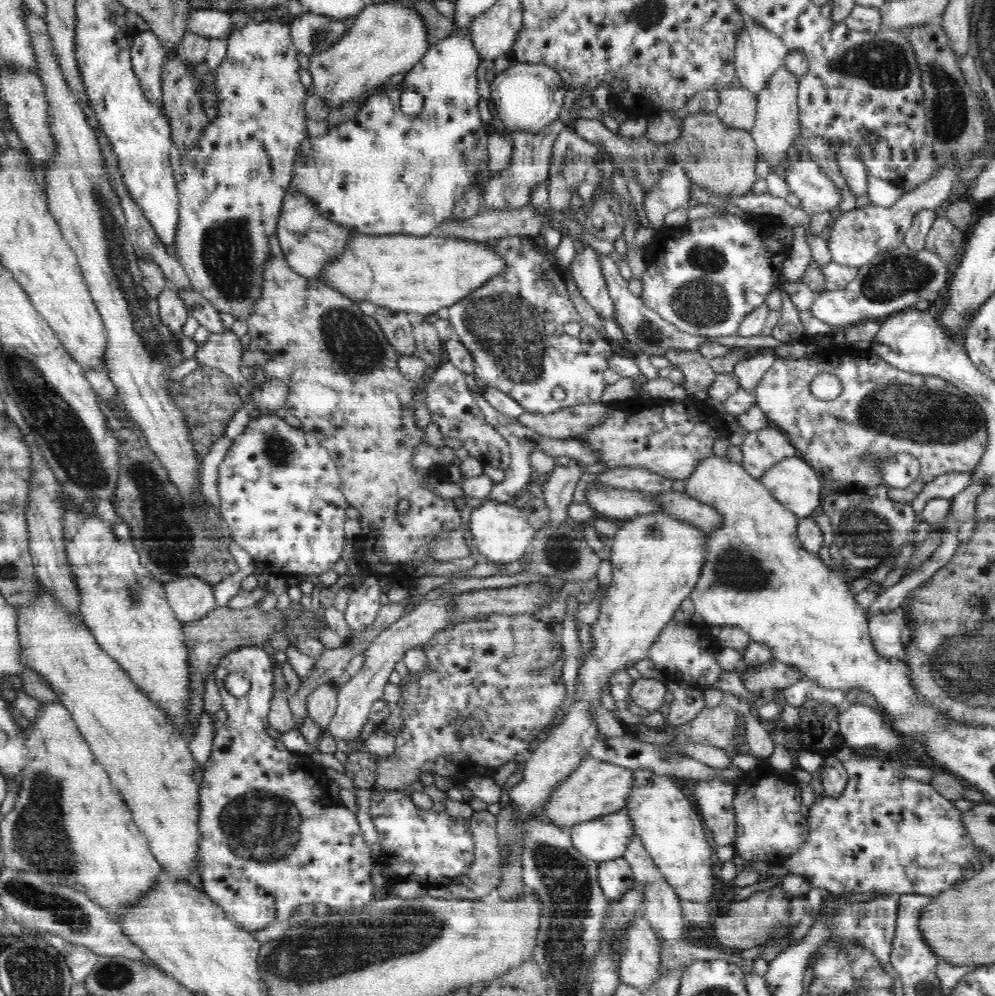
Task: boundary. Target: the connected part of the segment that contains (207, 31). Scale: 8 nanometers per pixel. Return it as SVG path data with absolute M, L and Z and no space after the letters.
M205 8L190 13L186 31L209 40L215 37L227 40L235 29L232 15L228 11Z

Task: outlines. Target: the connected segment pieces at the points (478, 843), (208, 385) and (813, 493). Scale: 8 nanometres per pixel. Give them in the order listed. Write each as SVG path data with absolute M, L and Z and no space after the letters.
M487 810L474 811L467 822L468 830L474 839L474 860L468 865L463 877L454 878L448 885L452 899L482 899L488 894L493 894L495 888L501 883L502 855L500 839L498 839L496 818Z
M198 366L188 377L171 382L168 394L172 395L172 402L180 407L180 412L184 415L185 426L188 427L192 448L196 453L196 462L202 464L203 456L210 450L212 443L225 434L228 422L232 420L236 410L243 406L237 387L221 370Z
M798 454L772 465L759 479L768 488L772 498L780 501L780 504L792 511L792 514L799 520L814 518L820 511L823 480L820 478L820 474L808 464L808 461Z

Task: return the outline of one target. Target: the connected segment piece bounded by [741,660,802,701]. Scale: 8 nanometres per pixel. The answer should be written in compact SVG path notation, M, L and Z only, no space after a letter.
M773 660L766 664L766 668L760 668L760 672L752 672L747 679L742 679L742 684L747 690L752 690L758 695L762 694L766 699L781 699L779 691L788 688L798 680L802 680L796 669L782 662Z

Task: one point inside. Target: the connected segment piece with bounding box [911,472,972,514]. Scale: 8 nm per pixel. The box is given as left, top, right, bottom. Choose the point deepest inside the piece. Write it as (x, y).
(947, 486)

